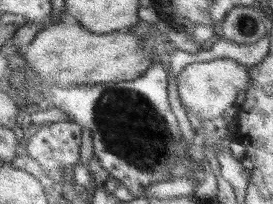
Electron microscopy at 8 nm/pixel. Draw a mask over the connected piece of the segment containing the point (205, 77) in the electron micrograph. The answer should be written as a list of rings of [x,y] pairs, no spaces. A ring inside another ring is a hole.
[[[228,58],[216,59],[207,63],[192,63],[186,65],[177,76],[178,95],[186,113],[194,123],[211,121],[220,117],[233,105],[240,91],[247,89],[251,83],[246,67]],[[192,113],[192,115],[190,115]]]

